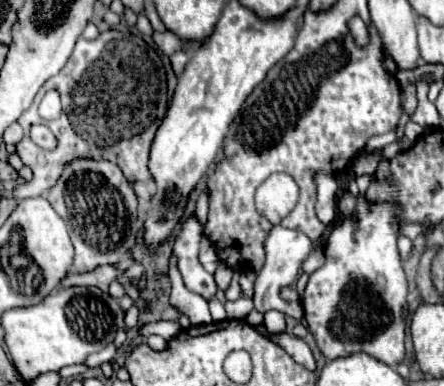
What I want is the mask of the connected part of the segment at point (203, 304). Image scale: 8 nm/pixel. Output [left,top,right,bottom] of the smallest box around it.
[169,257,211,325]

